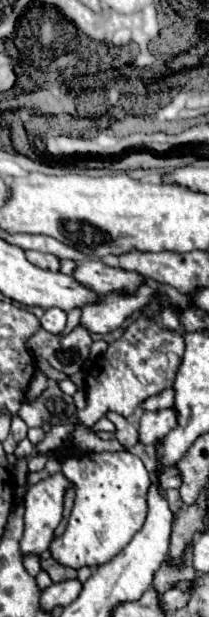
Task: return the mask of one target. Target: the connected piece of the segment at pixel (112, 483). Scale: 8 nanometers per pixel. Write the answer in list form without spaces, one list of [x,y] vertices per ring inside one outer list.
[[[101,452],[69,456],[63,462],[63,474],[75,486],[75,506],[63,536],[55,538],[49,546],[51,556],[75,570],[83,566],[101,566],[119,554],[143,528],[147,492],[151,486],[149,472],[131,452]]]

